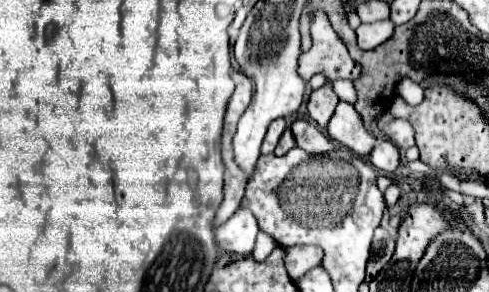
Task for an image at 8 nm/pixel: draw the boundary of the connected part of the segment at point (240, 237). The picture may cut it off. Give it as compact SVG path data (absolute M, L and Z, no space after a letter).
M241 208L225 224L215 228L215 240L221 250L229 254L247 256L253 252L257 232L259 232L259 226L255 216L249 210Z

